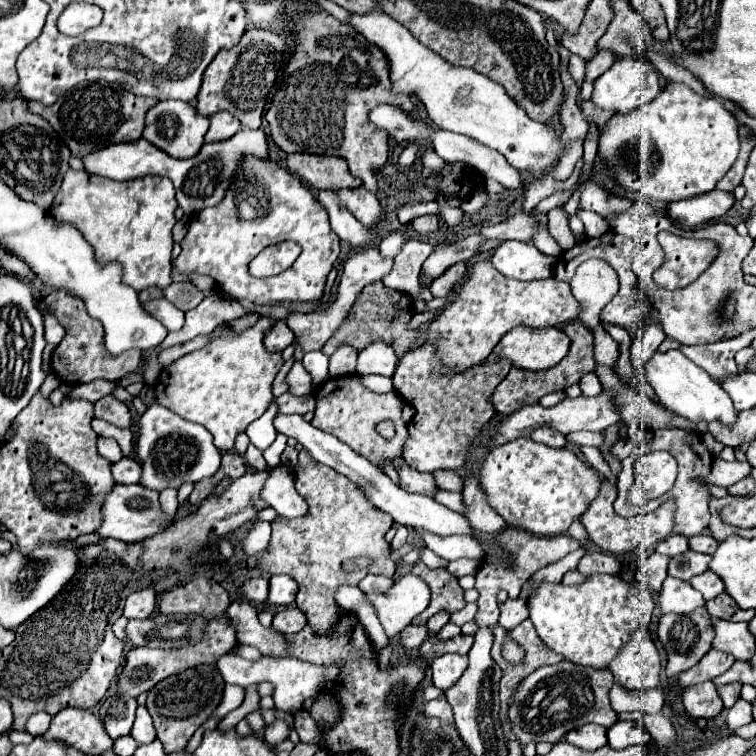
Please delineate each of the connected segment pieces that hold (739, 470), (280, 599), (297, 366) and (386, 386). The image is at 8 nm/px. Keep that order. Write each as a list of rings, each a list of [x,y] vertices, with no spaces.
[[[716,457],[708,481],[712,481],[714,485],[720,485],[720,487],[730,487],[732,483],[748,477],[750,473],[752,473],[752,465],[748,465],[748,463],[740,463],[740,461],[728,463],[728,461]]]
[[[274,575],[270,577],[270,591],[268,591],[268,603],[270,605],[292,605],[296,599],[296,581],[288,575]]]
[[[294,361],[290,373],[288,373],[288,385],[290,385],[290,393],[294,395],[310,395],[312,391],[312,379],[310,379],[310,373],[302,367],[300,361]]]
[[[368,375],[368,377],[362,377],[364,385],[368,385],[368,389],[376,391],[376,393],[388,393],[388,391],[394,391],[394,385],[392,385],[392,379],[388,377],[376,377],[376,375]]]

